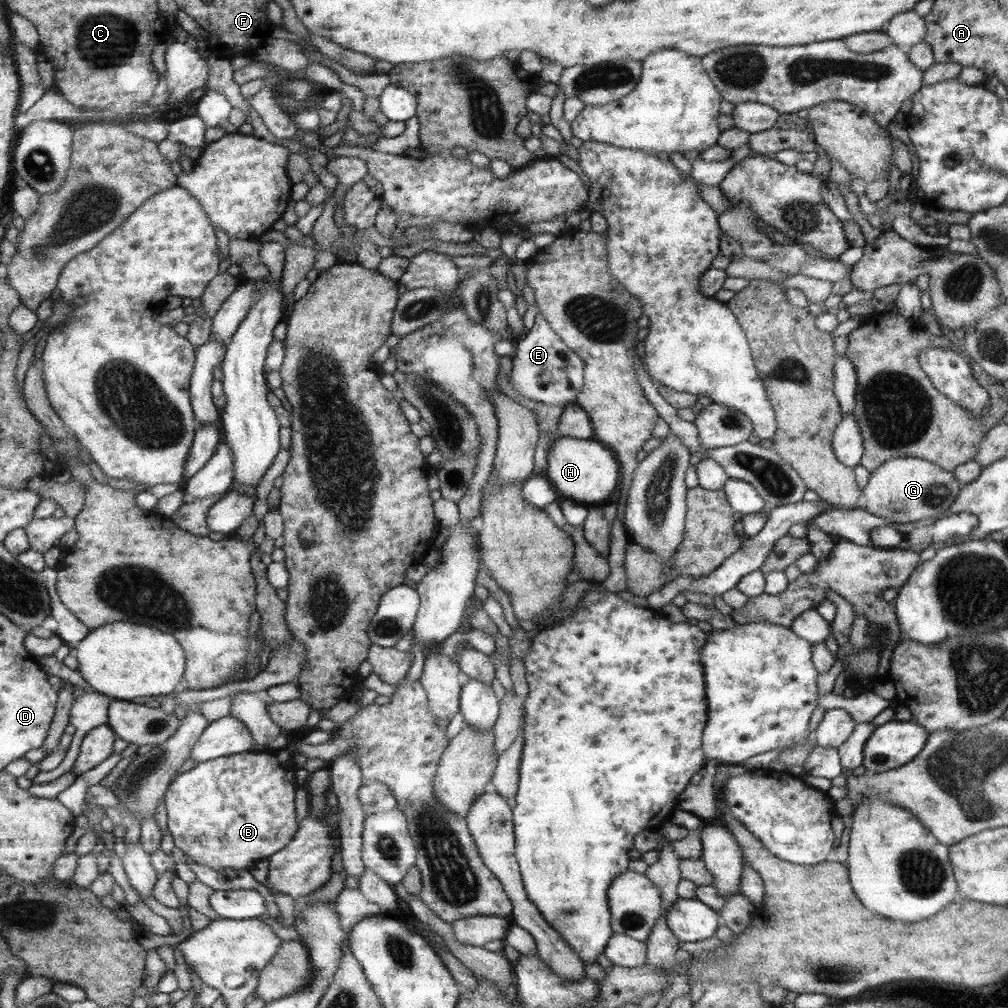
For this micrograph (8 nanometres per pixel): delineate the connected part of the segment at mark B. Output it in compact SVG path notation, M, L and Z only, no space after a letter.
M277 749L277 758L266 752L247 751L199 762L173 778L164 792L167 831L184 857L211 869L248 869L258 860L286 848L297 831L295 817L295 766L287 749Z

